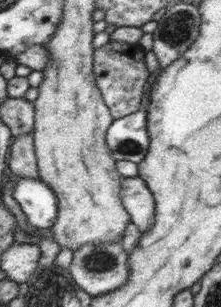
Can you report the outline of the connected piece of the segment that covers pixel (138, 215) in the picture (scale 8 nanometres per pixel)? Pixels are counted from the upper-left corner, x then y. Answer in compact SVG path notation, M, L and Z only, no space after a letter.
M122 177L122 202L129 212L130 222L135 224L139 233L149 230L154 221L154 200L149 192L142 178Z

